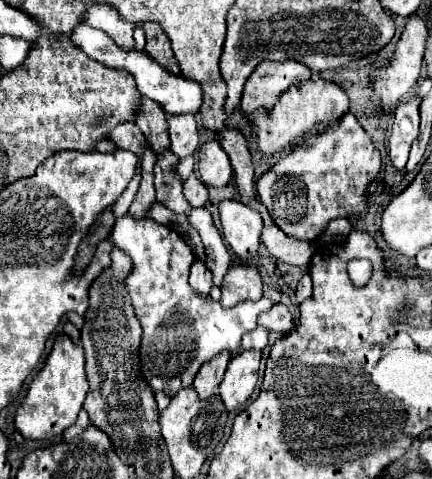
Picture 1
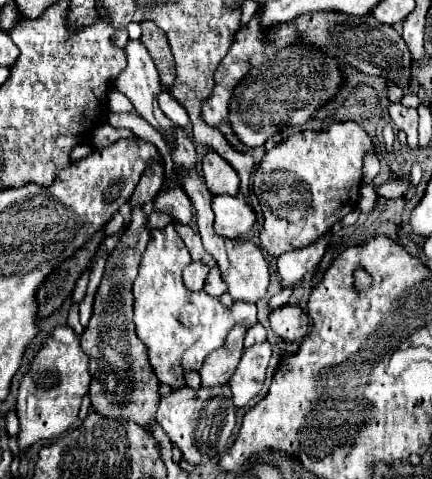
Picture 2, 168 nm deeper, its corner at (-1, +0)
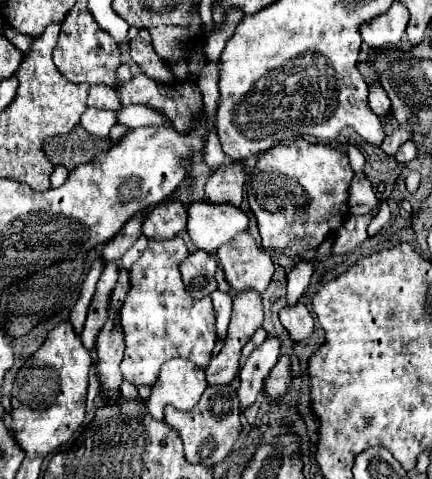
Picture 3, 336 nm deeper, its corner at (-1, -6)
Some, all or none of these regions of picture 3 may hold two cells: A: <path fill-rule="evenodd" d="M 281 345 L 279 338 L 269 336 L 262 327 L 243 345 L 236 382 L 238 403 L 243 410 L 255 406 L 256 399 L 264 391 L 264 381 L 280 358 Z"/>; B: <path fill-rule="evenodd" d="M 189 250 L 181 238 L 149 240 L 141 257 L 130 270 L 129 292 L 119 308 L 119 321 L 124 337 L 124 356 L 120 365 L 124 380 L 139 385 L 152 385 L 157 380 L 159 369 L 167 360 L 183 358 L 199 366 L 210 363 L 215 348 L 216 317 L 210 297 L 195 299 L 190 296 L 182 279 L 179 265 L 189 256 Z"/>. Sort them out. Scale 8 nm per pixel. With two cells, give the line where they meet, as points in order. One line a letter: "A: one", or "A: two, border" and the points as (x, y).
A: two, border (268, 335), (255, 348), (242, 359)
B: one

